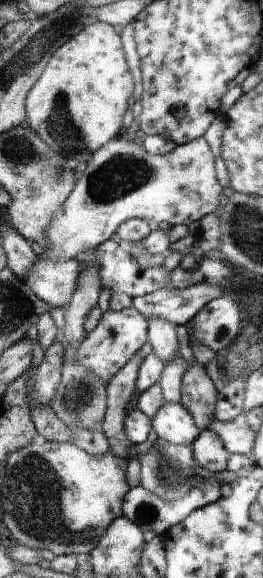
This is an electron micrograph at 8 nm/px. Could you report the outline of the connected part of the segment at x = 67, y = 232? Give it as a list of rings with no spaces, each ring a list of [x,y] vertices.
[[[124,133],[112,138],[93,153],[57,216],[50,222],[47,236],[53,248],[46,253],[46,257],[59,262],[76,260],[81,254],[94,251],[103,241],[114,238],[118,227],[129,219],[143,219],[153,227],[157,223],[187,226],[214,213],[223,201],[223,188],[216,179],[214,160],[210,146],[203,137],[176,146],[163,156],[151,154],[143,143],[138,145],[135,141],[128,141]]]

